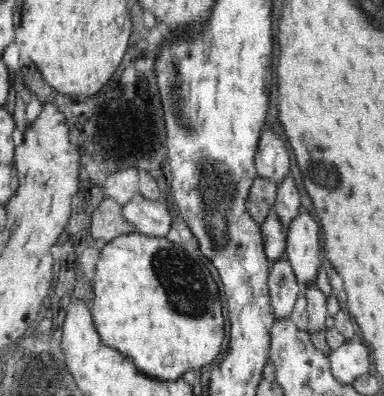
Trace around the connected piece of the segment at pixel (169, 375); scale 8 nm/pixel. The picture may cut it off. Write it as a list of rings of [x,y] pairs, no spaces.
[[[136,231],[123,233],[107,242],[96,265],[95,275],[99,277],[93,281],[92,313],[103,344],[119,350],[142,374],[159,380],[179,380],[191,369],[196,371],[217,362],[227,335],[225,315],[217,283],[199,259],[191,259],[181,245],[167,237],[147,236]]]

